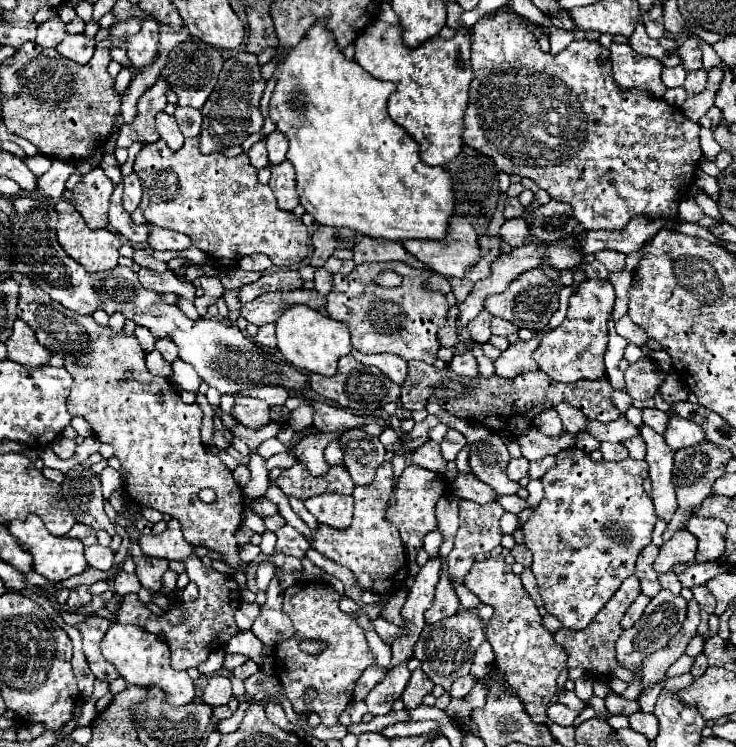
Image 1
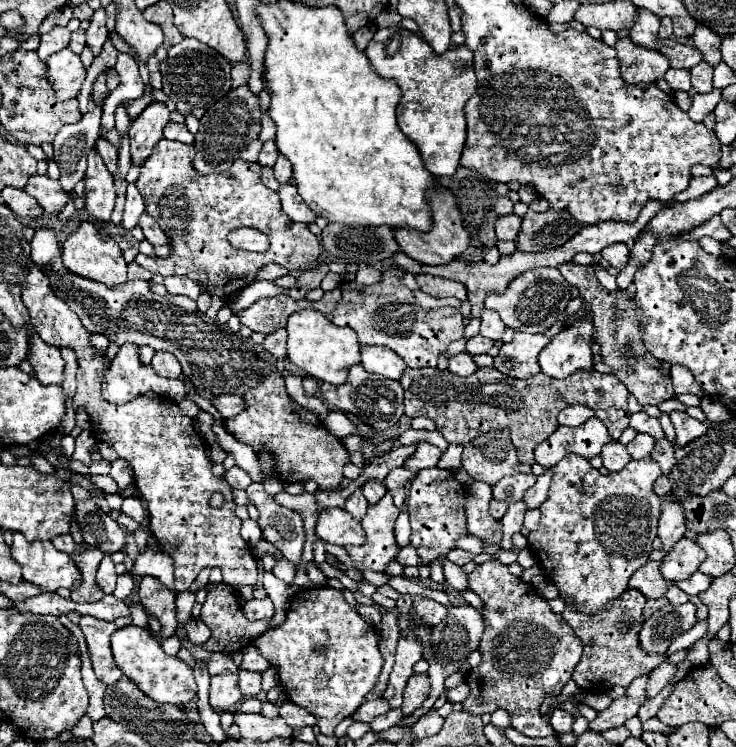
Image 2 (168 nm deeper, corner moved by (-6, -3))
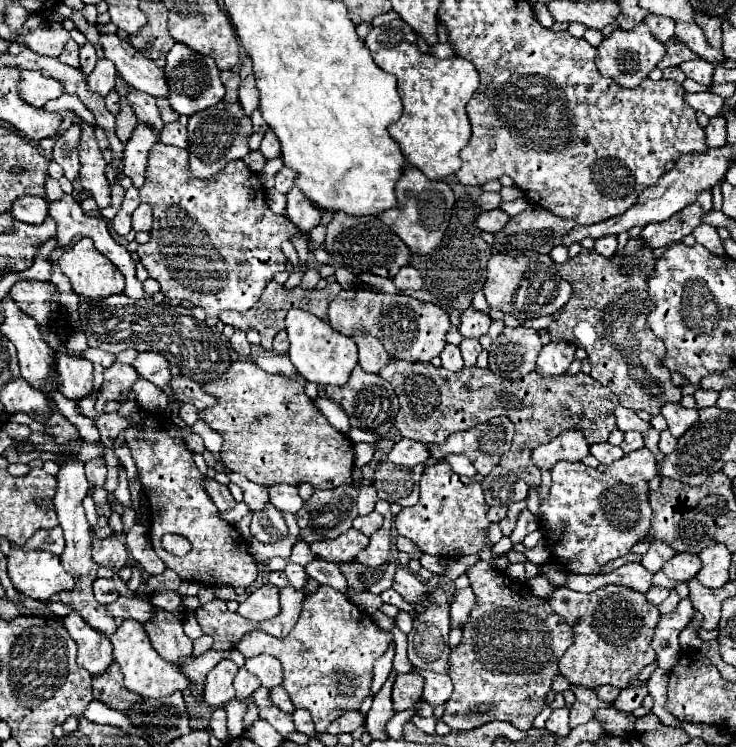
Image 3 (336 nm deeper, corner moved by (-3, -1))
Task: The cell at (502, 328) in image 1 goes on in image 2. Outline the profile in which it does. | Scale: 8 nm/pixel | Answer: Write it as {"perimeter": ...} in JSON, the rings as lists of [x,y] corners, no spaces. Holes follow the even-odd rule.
{"perimeter":[[[482,309],[480,313],[480,335],[482,337],[488,337],[492,341],[498,341],[506,329],[506,325],[502,323],[500,315],[496,315],[496,311],[488,311],[488,309]]]}

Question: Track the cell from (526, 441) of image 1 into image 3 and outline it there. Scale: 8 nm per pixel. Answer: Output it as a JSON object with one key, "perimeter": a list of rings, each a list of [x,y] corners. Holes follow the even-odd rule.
{"perimeter":[[[565,429],[553,441],[539,445],[531,459],[539,469],[551,469],[557,461],[581,461],[589,455],[589,443],[581,429]]]}

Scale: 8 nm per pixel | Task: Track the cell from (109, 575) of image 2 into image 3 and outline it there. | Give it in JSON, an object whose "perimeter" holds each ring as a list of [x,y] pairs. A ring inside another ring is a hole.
{"perimeter":[[[101,577],[95,579],[95,583],[93,583],[93,593],[95,593],[95,599],[97,599],[99,603],[103,603],[103,605],[113,603],[113,601],[119,597],[113,579],[101,579]]]}

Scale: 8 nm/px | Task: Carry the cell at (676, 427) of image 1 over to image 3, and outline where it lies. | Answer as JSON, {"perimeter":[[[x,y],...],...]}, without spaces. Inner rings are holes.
{"perimeter":[[[669,403],[661,407],[661,415],[667,419],[669,431],[675,439],[679,439],[685,431],[689,431],[691,425],[695,425],[699,421],[697,409],[685,409],[679,403]]]}

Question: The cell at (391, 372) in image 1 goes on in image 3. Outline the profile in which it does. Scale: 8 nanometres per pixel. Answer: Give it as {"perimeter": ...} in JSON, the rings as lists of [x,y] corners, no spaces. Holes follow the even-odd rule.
{"perimeter":[[[355,333],[353,341],[357,343],[359,365],[363,367],[363,371],[377,375],[385,365],[389,365],[391,355],[385,351],[381,341],[377,341],[373,335],[369,335],[369,333]]]}

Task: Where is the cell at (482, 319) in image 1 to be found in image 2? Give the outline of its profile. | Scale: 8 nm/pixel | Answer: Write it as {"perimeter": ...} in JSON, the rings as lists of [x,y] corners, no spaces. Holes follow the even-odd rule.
{"perimeter":[[[476,335],[472,339],[468,339],[466,343],[466,353],[468,355],[482,355],[482,353],[488,353],[488,349],[494,345],[492,339],[486,339],[482,335]]]}

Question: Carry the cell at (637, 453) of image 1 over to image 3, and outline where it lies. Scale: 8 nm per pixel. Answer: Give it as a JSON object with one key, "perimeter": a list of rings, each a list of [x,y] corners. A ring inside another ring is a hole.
{"perimeter":[[[627,431],[625,433],[625,439],[621,443],[621,449],[625,453],[631,453],[631,451],[637,451],[637,449],[643,449],[645,447],[645,441],[643,441],[643,435],[637,433],[637,431]]]}

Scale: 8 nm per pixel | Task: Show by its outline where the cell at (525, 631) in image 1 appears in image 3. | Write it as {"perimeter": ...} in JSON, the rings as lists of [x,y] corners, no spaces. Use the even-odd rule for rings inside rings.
{"perimeter":[[[479,561],[467,569],[467,577],[471,589],[475,591],[477,603],[469,615],[469,621],[463,629],[463,639],[449,657],[449,677],[453,679],[453,695],[445,705],[443,721],[455,731],[467,731],[477,725],[485,725],[489,721],[501,719],[513,723],[517,729],[531,729],[533,719],[545,707],[547,693],[551,691],[553,679],[559,675],[559,659],[573,645],[573,629],[553,613],[551,605],[545,599],[535,597],[525,583],[509,579],[505,573],[497,571],[491,563]],[[491,705],[493,709],[479,713],[471,711],[471,707]]]}

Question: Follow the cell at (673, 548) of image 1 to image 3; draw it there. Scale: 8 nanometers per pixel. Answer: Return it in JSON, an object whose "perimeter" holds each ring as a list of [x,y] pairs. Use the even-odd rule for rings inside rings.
{"perimeter":[[[675,553],[671,561],[663,565],[663,573],[673,581],[689,581],[697,575],[699,569],[701,569],[701,559],[699,555],[691,553]]]}

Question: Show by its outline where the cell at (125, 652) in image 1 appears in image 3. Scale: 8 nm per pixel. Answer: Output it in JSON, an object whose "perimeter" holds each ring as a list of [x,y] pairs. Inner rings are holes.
{"perimeter":[[[123,621],[121,627],[111,635],[111,643],[113,643],[113,657],[115,661],[121,665],[121,673],[125,677],[125,687],[133,693],[137,693],[139,697],[147,697],[147,699],[161,699],[161,697],[169,697],[175,691],[185,691],[189,687],[189,679],[187,675],[173,665],[171,661],[165,661],[149,643],[149,637],[143,629],[141,623],[137,621]]]}

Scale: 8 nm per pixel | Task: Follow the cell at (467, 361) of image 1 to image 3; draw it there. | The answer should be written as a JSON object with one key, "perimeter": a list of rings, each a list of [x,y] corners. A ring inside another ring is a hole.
{"perimeter":[[[445,345],[445,349],[441,351],[441,361],[443,361],[443,367],[449,369],[449,371],[459,371],[463,369],[463,361],[461,361],[461,353],[459,353],[459,347],[455,345]]]}

